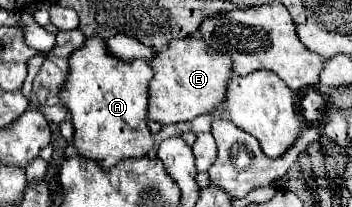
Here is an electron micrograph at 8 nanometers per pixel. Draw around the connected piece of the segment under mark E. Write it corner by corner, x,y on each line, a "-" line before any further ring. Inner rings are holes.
199,38
171,40
167,50
153,54
149,60
153,78
149,82
149,120
159,124
177,124
195,120
211,112
225,98
225,88
231,78
231,60
211,50

